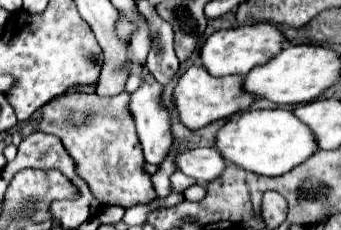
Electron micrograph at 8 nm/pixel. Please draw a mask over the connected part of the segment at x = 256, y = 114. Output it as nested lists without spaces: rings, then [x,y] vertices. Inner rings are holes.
[[[288,109],[244,111],[236,119],[230,119],[220,127],[220,131],[216,133],[214,147],[226,163],[268,177],[288,173],[296,165],[304,163],[318,149],[312,131],[302,121],[298,121]]]

